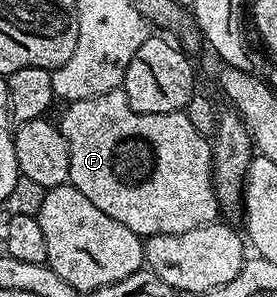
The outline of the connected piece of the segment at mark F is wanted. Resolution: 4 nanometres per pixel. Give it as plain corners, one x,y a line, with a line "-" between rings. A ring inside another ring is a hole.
122,89
101,93
97,97
85,97
85,101
67,103
64,108
63,120
58,120
57,126
69,145
69,182
72,187
77,188
81,193
85,193
85,197
89,197
89,201
93,201
93,205
97,205
97,209
101,209
101,213
105,213
105,217
113,217
113,221
121,221
121,225
133,229
133,233
137,233
141,237
189,233
189,229
204,227
220,218
221,208
215,196
215,186
211,180
211,143
208,136
202,135
197,129
193,129
186,113
183,111
137,113
129,105

